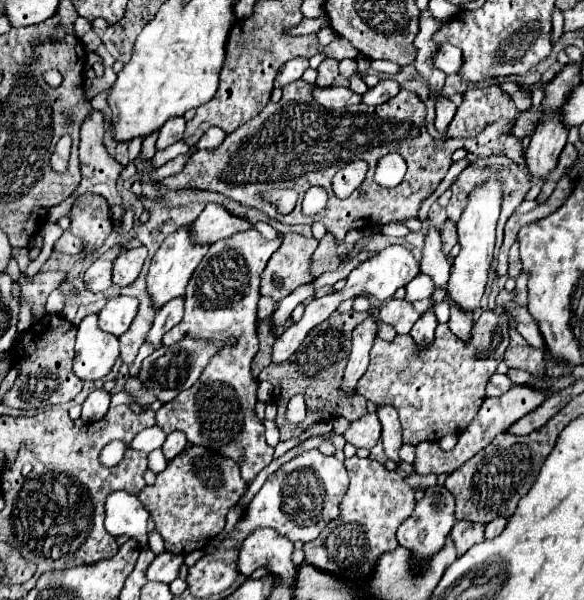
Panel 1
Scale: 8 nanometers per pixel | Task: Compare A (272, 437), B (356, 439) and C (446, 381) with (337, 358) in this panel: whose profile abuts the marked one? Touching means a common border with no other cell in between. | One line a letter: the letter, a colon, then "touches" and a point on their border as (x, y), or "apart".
A: touches (278, 428)
B: touches (360, 418)
C: touches (362, 395)

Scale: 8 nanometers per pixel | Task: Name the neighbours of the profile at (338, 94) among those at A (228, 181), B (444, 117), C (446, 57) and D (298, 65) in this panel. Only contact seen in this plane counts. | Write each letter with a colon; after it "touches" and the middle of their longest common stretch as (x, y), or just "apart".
A: touches (318, 102)
B: apart
C: apart
D: apart

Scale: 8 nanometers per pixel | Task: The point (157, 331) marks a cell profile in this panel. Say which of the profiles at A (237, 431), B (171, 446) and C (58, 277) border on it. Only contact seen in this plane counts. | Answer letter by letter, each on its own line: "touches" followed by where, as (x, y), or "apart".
A: touches (177, 323)
B: apart
C: apart

